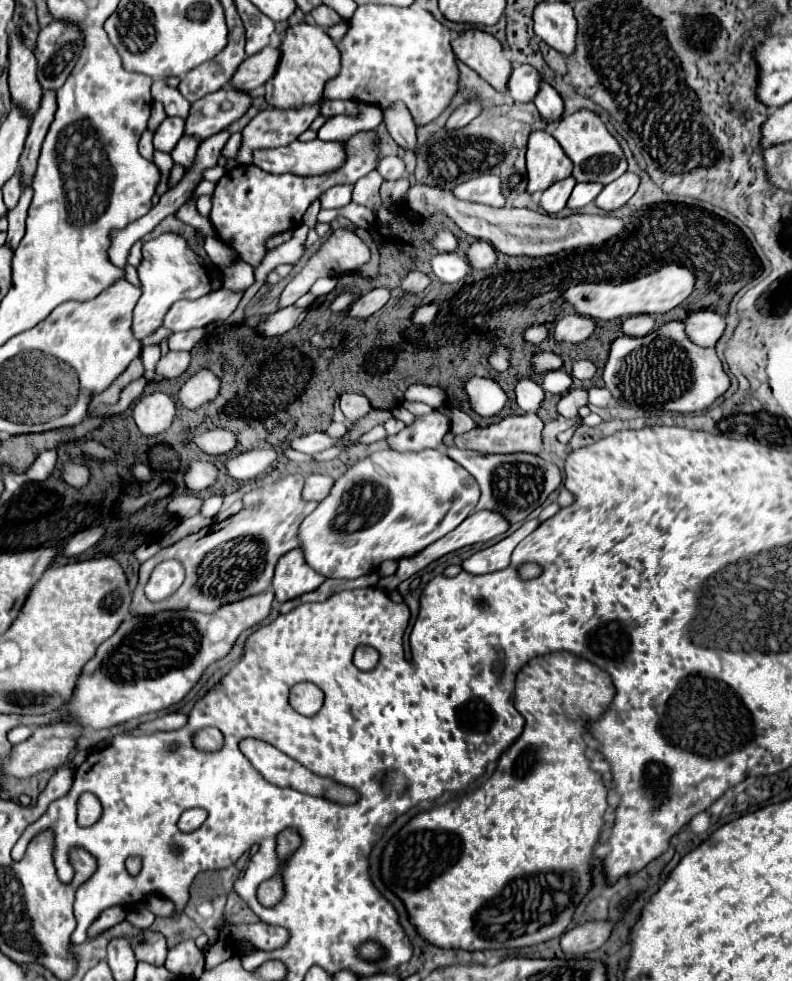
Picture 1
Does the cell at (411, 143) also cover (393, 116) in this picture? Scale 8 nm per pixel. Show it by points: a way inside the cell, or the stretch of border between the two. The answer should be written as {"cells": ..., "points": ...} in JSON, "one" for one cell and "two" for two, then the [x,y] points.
{"cells":"one","points":[[403,130]]}

